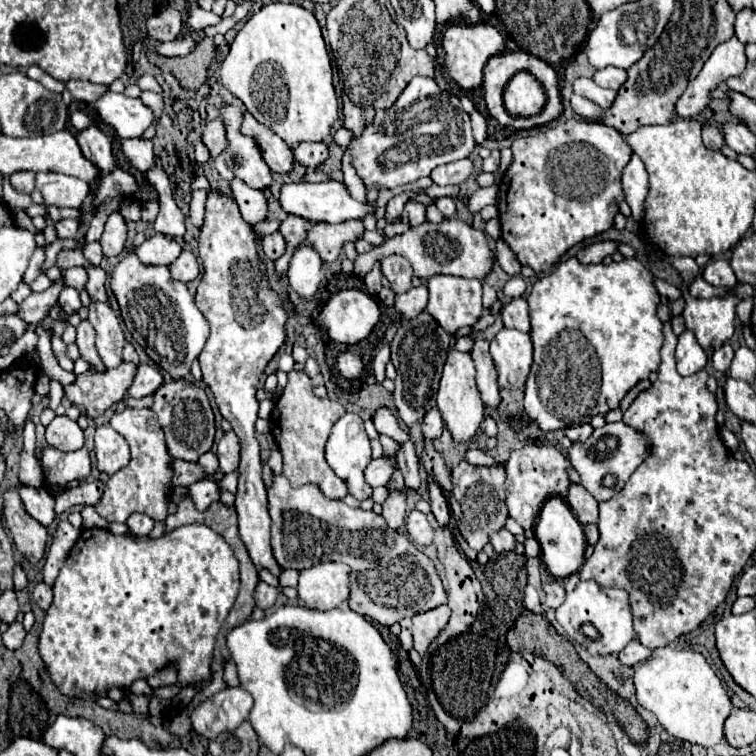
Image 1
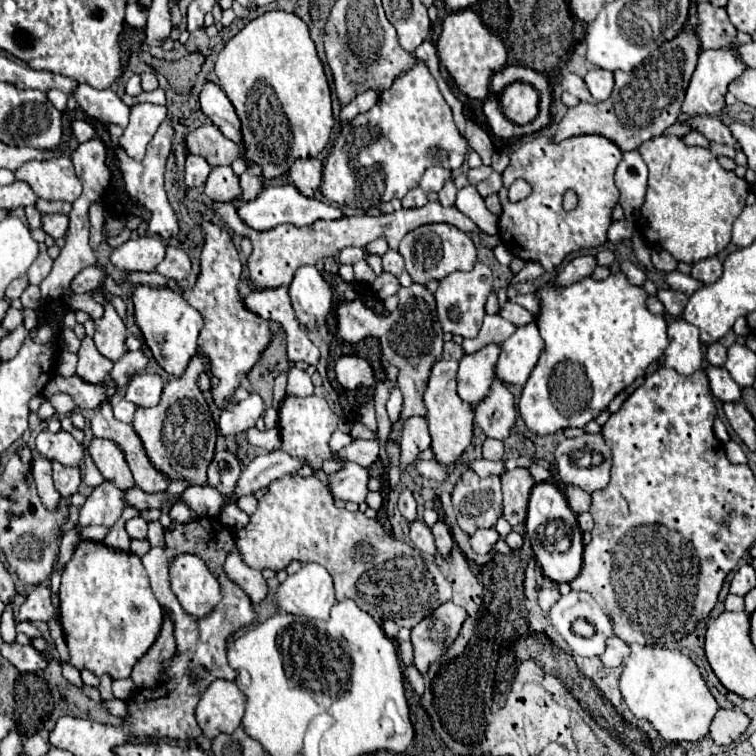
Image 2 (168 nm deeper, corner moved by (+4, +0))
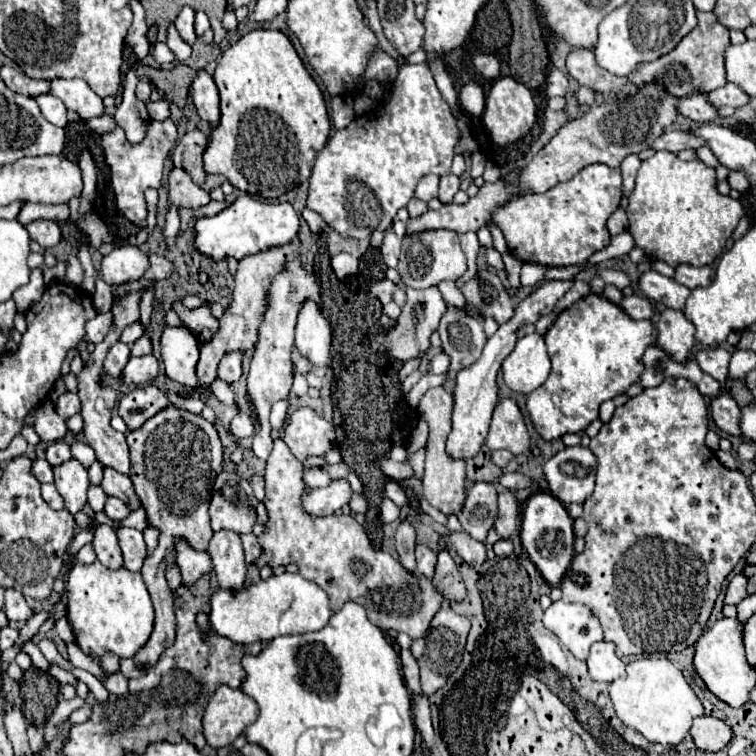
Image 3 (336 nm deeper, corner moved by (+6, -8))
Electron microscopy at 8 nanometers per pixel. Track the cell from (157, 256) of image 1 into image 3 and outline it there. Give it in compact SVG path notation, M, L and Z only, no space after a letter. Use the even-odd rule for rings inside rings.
M125 245L125 247L115 247L109 255L103 257L101 265L101 277L107 281L111 287L117 287L125 281L135 281L145 275L149 269L149 255L143 253L139 247Z

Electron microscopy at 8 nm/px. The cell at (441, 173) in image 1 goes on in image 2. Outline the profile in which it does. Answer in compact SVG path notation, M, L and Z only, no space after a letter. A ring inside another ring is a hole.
M429 167L425 173L423 173L423 179L421 179L421 189L423 191L441 191L445 181L451 177L451 171L443 169L443 167Z

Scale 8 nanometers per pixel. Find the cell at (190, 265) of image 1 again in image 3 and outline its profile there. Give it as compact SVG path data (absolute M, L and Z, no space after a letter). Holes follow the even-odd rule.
M149 255L149 259L151 259L151 267L145 273L145 279L149 279L149 281L161 281L161 279L169 279L173 275L175 265L167 257Z

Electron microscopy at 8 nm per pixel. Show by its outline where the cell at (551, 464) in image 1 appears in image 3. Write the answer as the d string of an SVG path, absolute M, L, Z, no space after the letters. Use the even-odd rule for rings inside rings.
M499 491L499 517L495 521L495 529L503 539L509 539L519 527L519 501L509 491Z

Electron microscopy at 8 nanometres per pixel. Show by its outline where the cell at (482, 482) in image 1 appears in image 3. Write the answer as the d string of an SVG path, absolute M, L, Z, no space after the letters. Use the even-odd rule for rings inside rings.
M473 483L467 489L467 499L463 509L457 513L463 531L473 539L485 541L487 531L497 519L497 489L491 483Z

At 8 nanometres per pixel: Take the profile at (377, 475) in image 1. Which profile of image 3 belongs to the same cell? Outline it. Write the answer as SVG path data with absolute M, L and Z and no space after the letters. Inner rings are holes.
M335 479L327 487L321 489L309 489L303 497L303 505L307 513L313 513L317 517L331 515L339 511L341 507L349 505L353 497L351 485L347 479Z

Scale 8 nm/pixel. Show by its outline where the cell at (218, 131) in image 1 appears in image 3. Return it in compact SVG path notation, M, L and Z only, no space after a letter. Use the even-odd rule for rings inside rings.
M191 131L191 133L185 133L181 137L181 141L177 143L175 151L179 157L179 161L183 163L183 169L191 175L191 179L203 187L205 191L221 185L225 181L223 175L209 175L205 173L203 169L203 153L209 145L209 135L207 133L201 133L201 131Z

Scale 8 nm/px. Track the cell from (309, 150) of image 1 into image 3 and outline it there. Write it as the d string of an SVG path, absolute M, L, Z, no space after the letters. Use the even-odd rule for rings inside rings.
M305 207L305 209L301 211L301 217L309 223L309 227L311 227L313 233L321 233L321 229L323 229L323 219L321 219L315 211L311 211L309 207Z

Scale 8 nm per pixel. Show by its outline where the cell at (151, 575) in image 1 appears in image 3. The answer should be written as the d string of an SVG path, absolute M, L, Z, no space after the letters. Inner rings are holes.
M99 561L91 565L77 563L67 579L67 621L73 629L75 643L79 649L101 661L105 653L113 653L119 659L135 657L151 635L153 605L139 571L129 569L107 569Z

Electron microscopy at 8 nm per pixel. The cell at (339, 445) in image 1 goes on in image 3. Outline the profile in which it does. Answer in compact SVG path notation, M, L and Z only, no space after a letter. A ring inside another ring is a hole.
M317 467L305 471L305 473L303 473L303 479L305 479L307 487L311 487L311 489L315 489L315 487L325 487L325 485L331 481L329 475Z

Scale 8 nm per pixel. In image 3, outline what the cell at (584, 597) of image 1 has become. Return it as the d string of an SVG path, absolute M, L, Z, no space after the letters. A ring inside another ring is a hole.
M551 603L551 607L545 611L543 623L577 659L583 661L589 657L591 645L603 639L599 619L581 603Z

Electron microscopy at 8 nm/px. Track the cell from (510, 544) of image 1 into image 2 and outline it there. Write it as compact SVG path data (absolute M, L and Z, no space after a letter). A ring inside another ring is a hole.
M477 529L469 537L469 543L471 543L471 547L473 547L475 553L483 555L483 553L489 553L495 547L497 539L499 539L499 533L495 529Z

